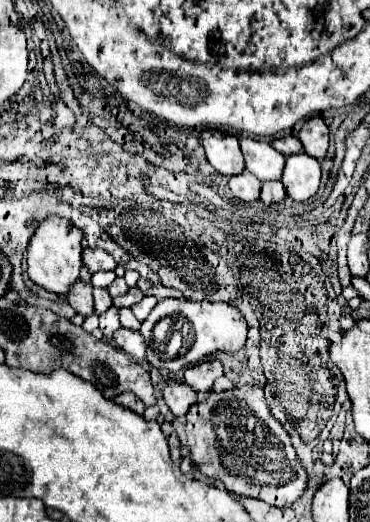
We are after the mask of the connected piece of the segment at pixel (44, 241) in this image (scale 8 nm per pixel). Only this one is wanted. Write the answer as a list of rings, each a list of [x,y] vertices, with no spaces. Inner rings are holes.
[[[47,217],[39,229],[35,231],[35,235],[31,237],[31,243],[29,243],[29,249],[27,249],[27,273],[29,273],[29,279],[51,291],[51,293],[57,293],[57,295],[69,295],[69,289],[73,287],[73,283],[79,279],[79,271],[81,271],[81,265],[83,265],[83,235],[81,231],[71,225],[67,219],[63,217]]]

